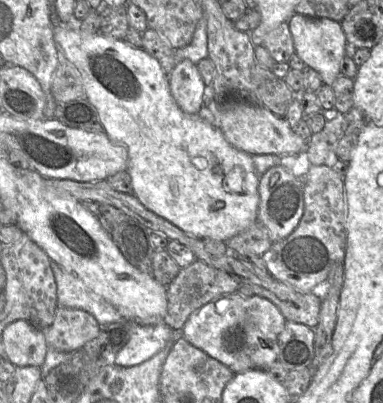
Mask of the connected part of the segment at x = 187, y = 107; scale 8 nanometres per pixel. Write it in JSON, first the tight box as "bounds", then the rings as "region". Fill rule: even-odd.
{"bounds":[168,59,206,114],"region":[[[188,59],[177,62],[168,74],[171,95],[187,114],[198,114],[205,103],[206,86],[195,63]]]}

